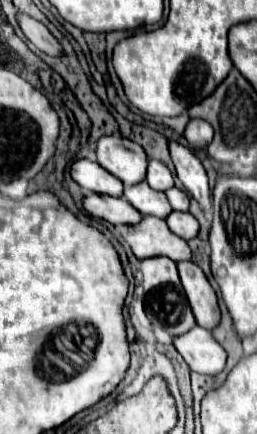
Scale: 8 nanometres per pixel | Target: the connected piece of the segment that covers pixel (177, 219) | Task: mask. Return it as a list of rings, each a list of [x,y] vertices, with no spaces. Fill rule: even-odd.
[[[172,212],[166,218],[168,228],[184,240],[190,240],[198,234],[198,220],[190,212]]]

